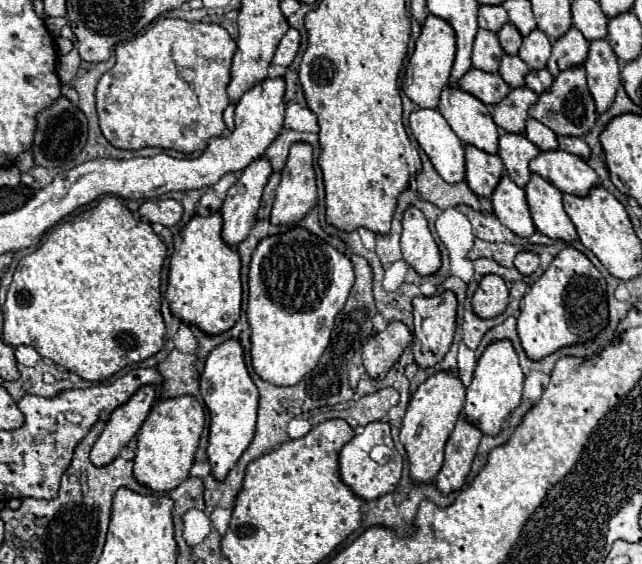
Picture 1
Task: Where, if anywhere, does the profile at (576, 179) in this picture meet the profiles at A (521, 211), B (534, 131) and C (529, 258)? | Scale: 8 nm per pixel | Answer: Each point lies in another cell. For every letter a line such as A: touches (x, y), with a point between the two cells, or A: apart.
A: apart
B: touches (549, 149)
C: apart

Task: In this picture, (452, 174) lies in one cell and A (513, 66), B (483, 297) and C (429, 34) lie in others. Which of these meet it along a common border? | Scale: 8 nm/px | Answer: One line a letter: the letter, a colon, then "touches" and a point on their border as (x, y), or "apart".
A: apart
B: apart
C: touches (426, 107)

